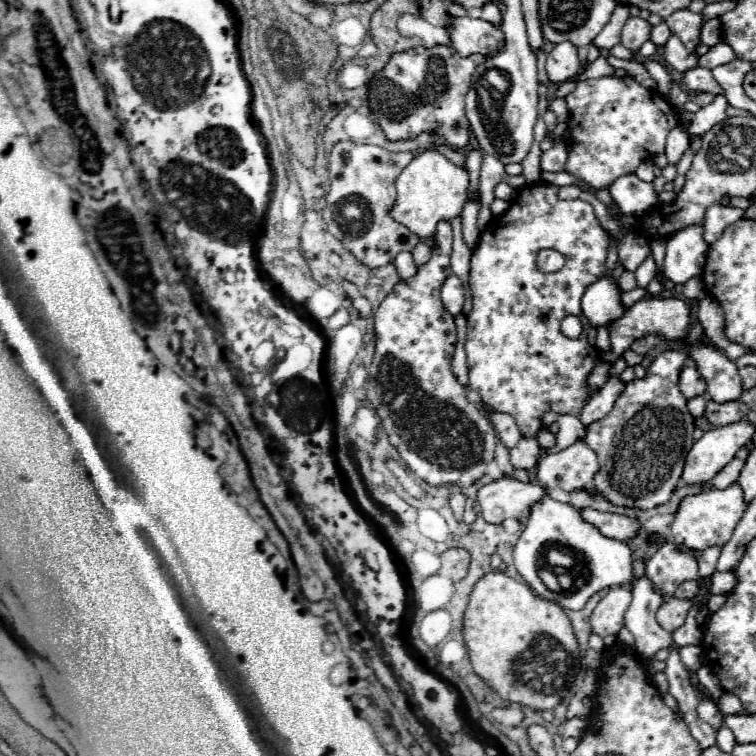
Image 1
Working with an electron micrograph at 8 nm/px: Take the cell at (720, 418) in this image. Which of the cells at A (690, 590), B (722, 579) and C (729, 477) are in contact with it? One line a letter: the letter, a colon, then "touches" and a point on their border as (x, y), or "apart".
A: apart
B: apart
C: apart

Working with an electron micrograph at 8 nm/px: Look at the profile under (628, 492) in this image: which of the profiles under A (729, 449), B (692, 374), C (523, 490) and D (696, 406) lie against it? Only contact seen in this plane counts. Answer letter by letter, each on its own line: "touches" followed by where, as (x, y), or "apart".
A: touches (684, 462)
B: touches (678, 378)
C: apart
D: touches (689, 411)

